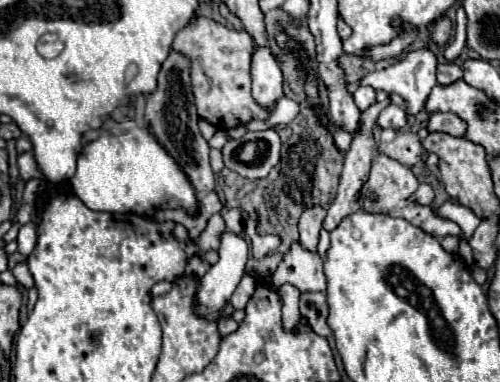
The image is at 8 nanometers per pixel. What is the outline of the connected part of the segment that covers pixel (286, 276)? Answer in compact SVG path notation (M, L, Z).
M295 241L289 251L283 255L277 271L271 277L275 287L285 283L295 285L301 293L305 291L325 291L327 281L323 273L323 261L319 253L307 251L299 241Z

